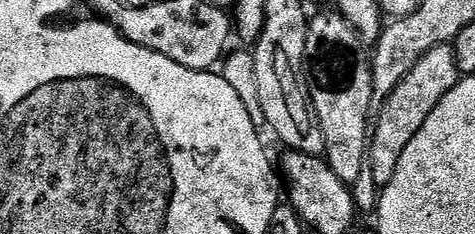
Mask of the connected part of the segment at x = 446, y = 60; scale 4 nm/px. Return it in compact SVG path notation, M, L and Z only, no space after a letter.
M437 45L419 59L408 75L404 75L396 91L392 91L392 95L388 95L386 102L377 110L378 122L373 122L372 136L368 141L368 164L372 167L372 179L376 179L380 187L392 183L392 175L396 175L396 163L404 147L412 143L416 131L424 127L428 115L432 115L440 99L452 91L459 79L453 48L450 45Z

